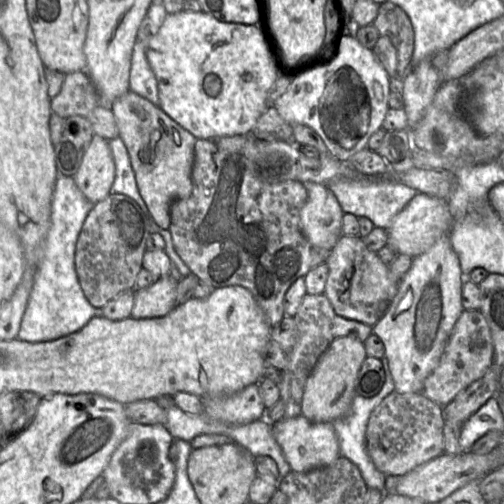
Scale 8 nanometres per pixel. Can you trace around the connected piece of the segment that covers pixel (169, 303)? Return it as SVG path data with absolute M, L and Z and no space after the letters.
M168 275L144 289L135 289L131 317L155 318L168 314L176 306L177 278Z

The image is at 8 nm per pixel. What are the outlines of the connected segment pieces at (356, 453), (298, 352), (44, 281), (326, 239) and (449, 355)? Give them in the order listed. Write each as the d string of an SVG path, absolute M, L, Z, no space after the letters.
M384 356L381 358L381 362L385 372L385 382L379 393L371 398L355 395L348 414L334 420L332 423L339 442L340 456L346 457L358 467L368 489L374 488L384 493L394 494L400 476L385 476L382 472L380 472L369 457L365 445L366 429L371 412L382 402L385 397L395 390L393 377L389 369L388 359Z
M307 293L294 319L298 328L298 340L289 352L289 363L283 371L289 374L291 398L301 406L306 380L329 345L336 338L344 336L355 337L364 342L372 334L372 326L339 316L324 293Z
M58 171L51 203L51 225L17 335L19 340L55 340L82 329L93 317L102 315L102 308L94 307L85 297L75 269L77 239L93 206L77 187L74 178Z
M303 184L308 198L300 210L301 230L315 247L332 250L342 235L344 212L327 184Z
M463 310L447 341L438 366L425 379L422 393L444 407L472 382L480 379L492 363L493 342L489 326L479 310Z

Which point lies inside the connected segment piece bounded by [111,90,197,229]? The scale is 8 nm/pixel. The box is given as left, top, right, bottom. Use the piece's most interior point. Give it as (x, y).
(161, 151)

